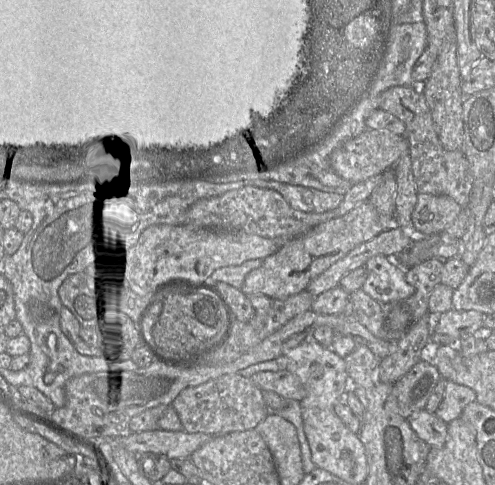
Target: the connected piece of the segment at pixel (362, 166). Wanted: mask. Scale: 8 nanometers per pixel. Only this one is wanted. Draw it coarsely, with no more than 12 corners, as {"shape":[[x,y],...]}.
{"shape":[[366,129],[332,159],[354,185],[392,169],[408,152],[404,135]]}

